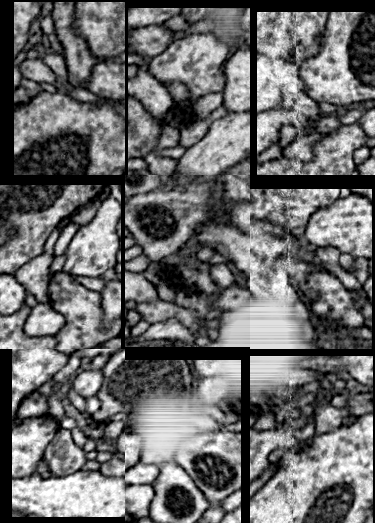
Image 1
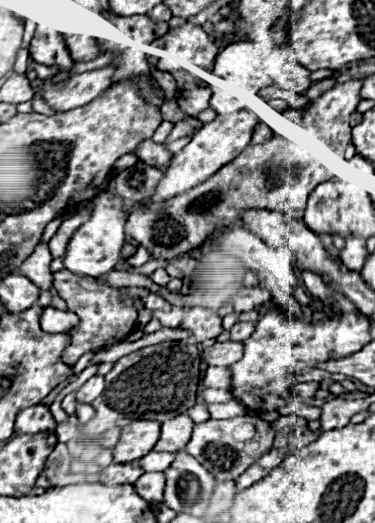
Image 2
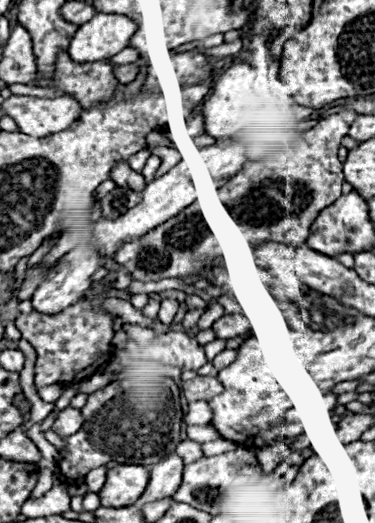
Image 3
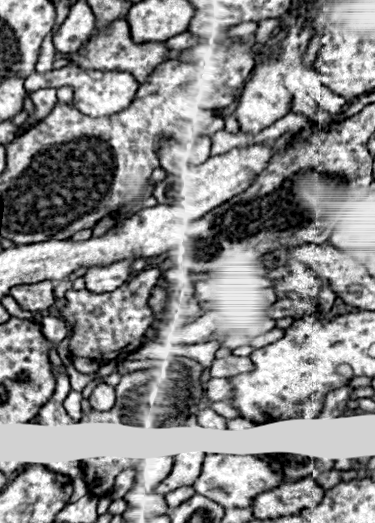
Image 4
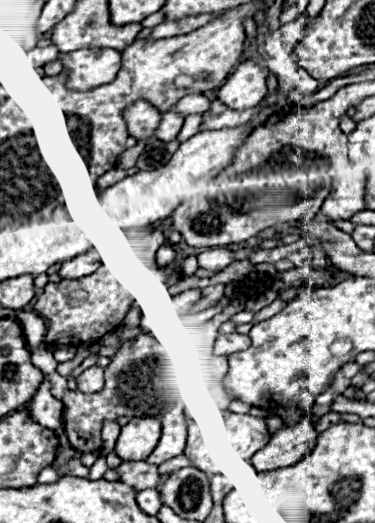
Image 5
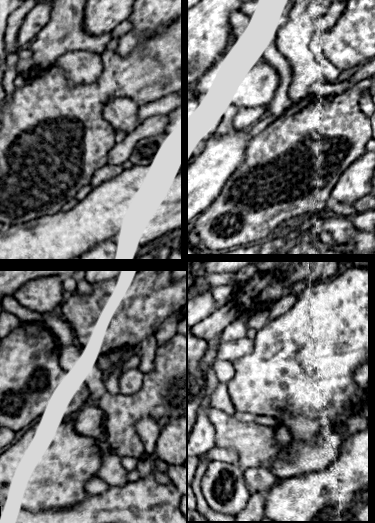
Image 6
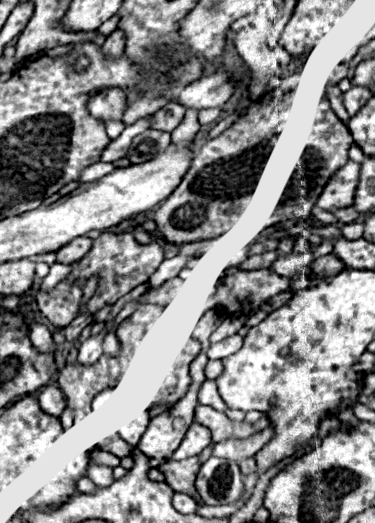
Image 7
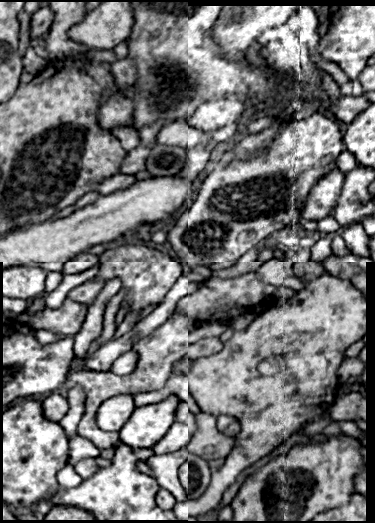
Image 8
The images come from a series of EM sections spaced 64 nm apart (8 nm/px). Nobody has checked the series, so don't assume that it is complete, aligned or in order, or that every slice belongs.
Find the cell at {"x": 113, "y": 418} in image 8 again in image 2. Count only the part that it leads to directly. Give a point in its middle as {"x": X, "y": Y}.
{"x": 108, "y": 439}

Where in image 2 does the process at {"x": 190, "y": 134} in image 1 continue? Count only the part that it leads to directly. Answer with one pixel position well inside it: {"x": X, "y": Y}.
{"x": 188, "y": 128}

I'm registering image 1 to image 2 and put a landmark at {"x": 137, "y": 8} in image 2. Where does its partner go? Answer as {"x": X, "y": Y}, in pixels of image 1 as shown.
{"x": 147, "y": 21}

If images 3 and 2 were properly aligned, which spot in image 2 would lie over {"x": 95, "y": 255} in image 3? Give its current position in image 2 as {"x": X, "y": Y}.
{"x": 116, "y": 229}

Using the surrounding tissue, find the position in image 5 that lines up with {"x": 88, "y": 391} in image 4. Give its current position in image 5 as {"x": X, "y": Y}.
{"x": 73, "y": 379}

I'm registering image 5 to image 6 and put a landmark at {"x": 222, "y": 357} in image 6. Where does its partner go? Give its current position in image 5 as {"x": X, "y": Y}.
{"x": 215, "y": 351}

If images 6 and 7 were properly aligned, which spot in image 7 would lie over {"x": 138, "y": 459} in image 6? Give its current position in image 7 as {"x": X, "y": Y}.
{"x": 120, "y": 456}

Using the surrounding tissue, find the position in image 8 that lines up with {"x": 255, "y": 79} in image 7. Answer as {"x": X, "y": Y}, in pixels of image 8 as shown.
{"x": 274, "y": 95}

